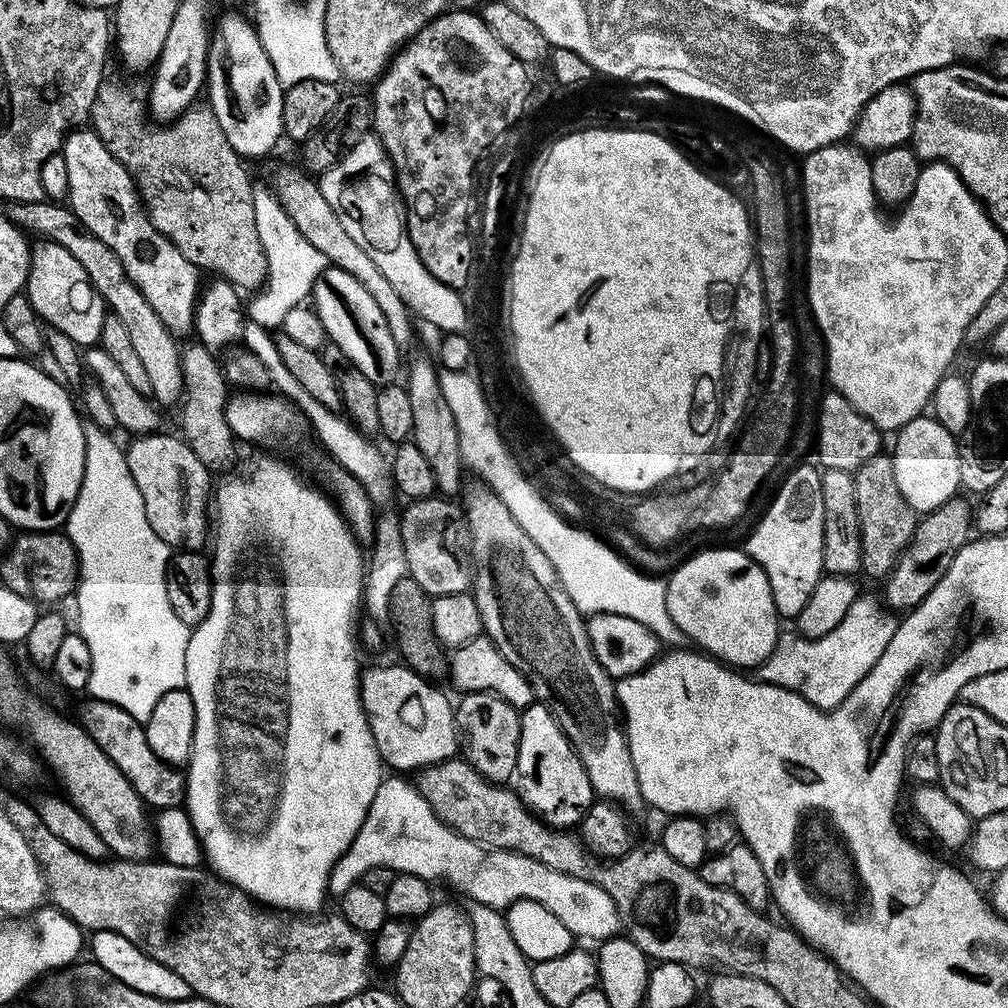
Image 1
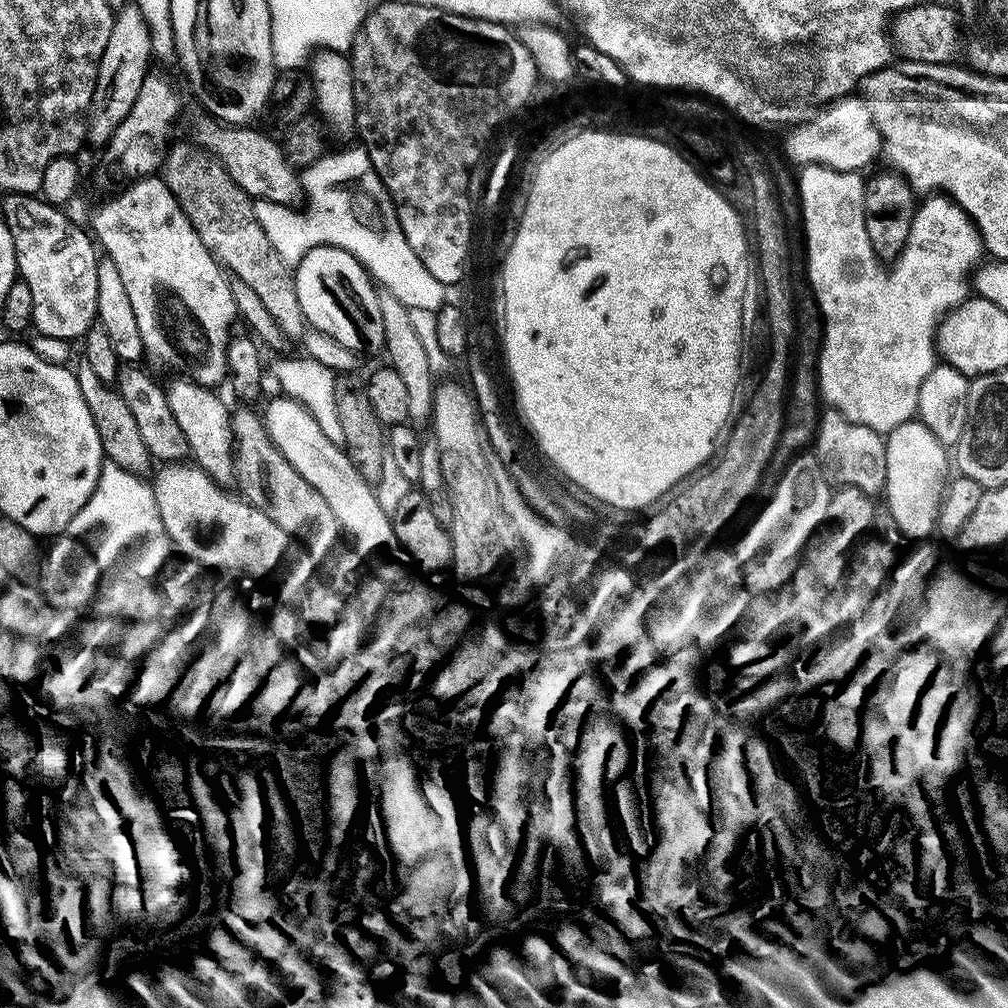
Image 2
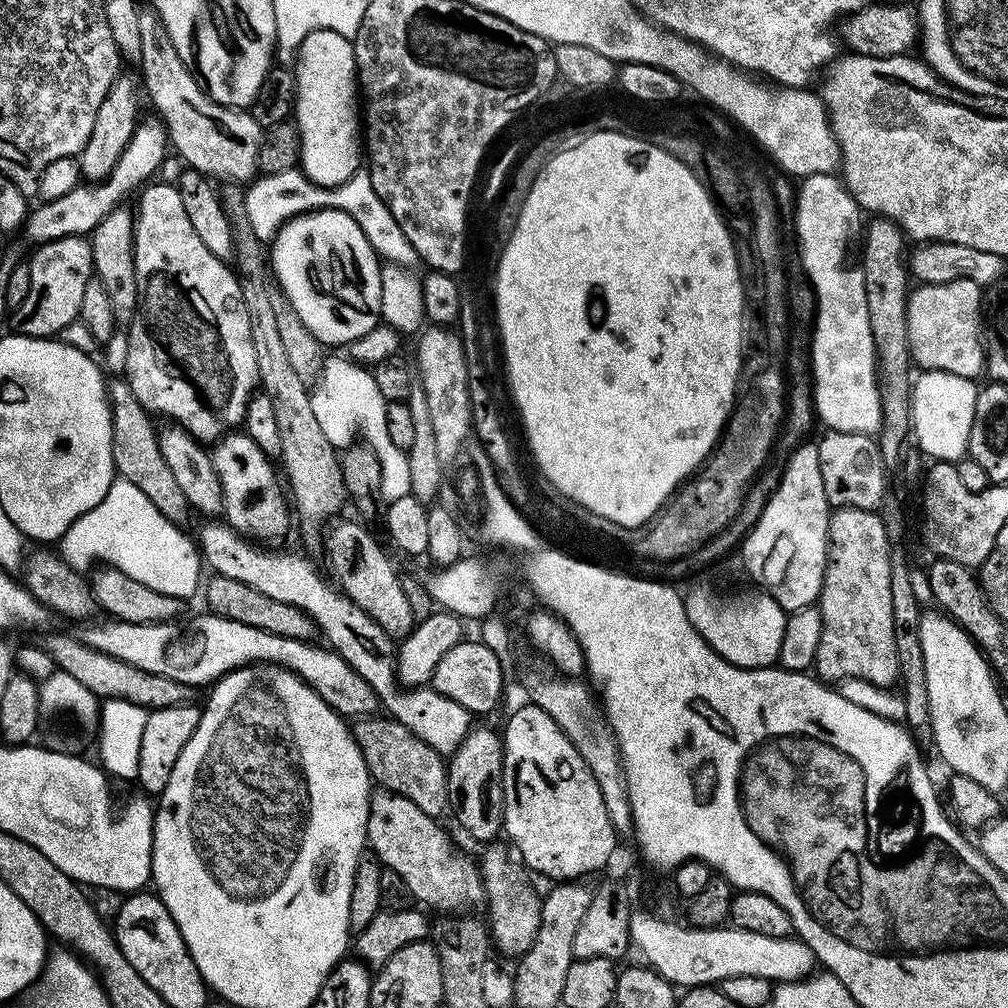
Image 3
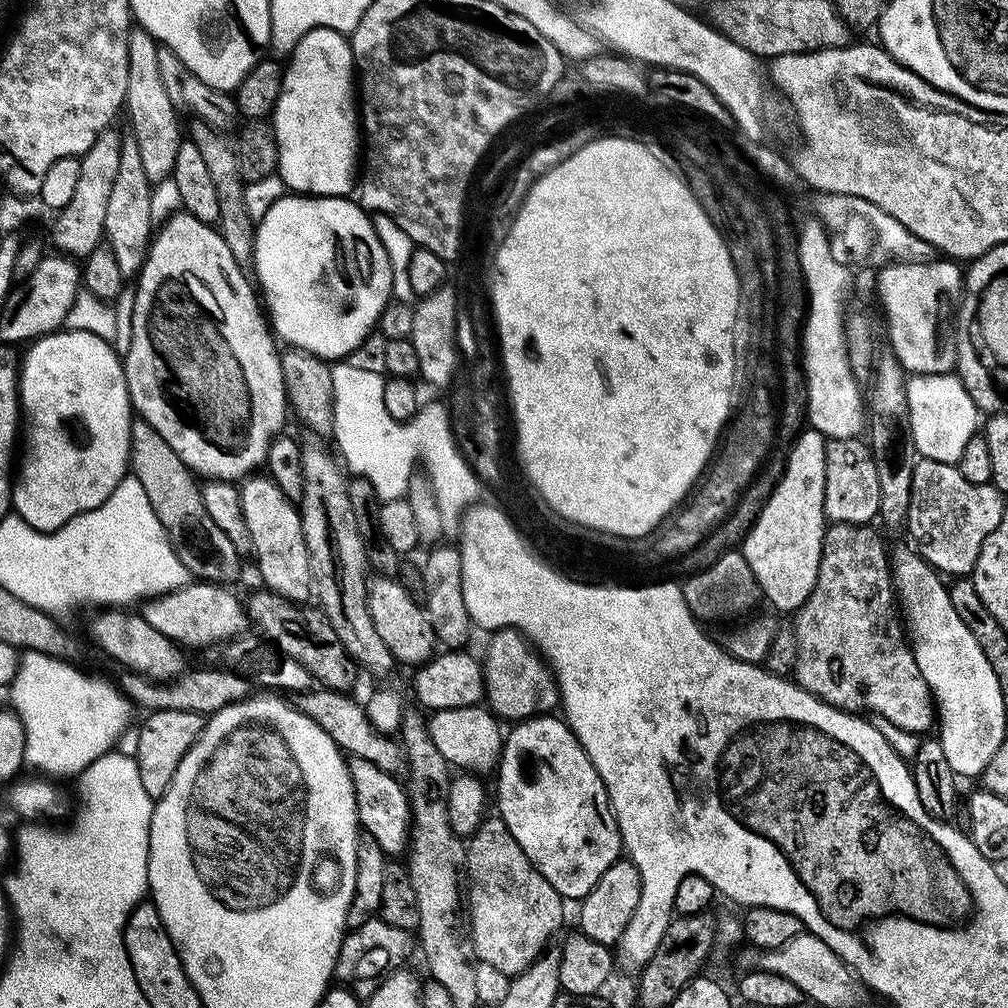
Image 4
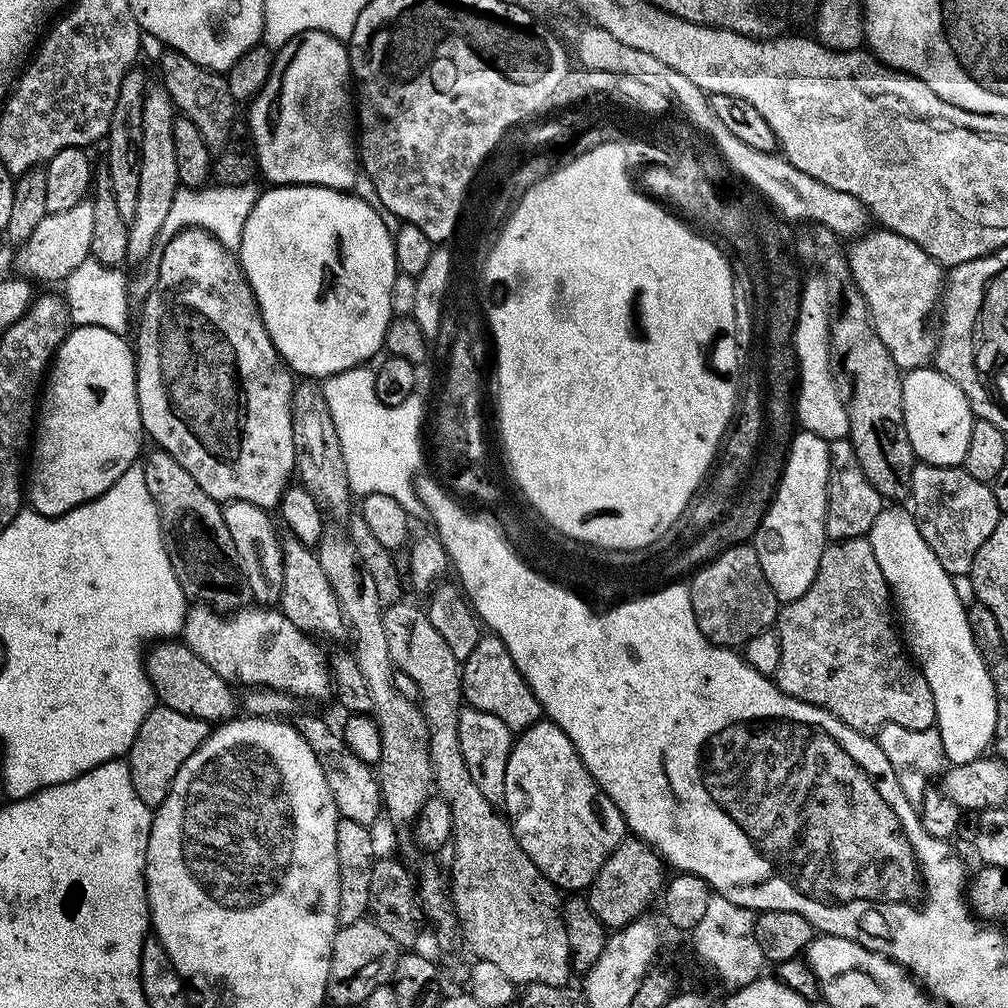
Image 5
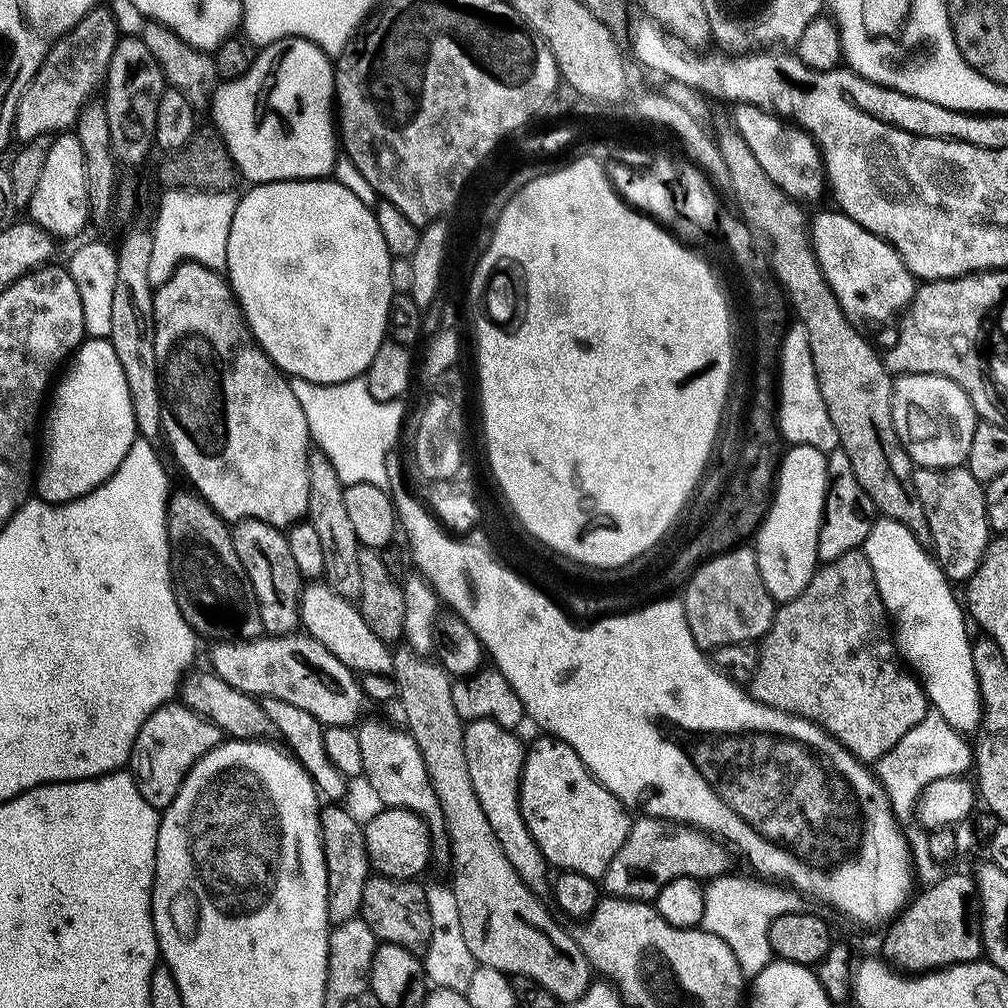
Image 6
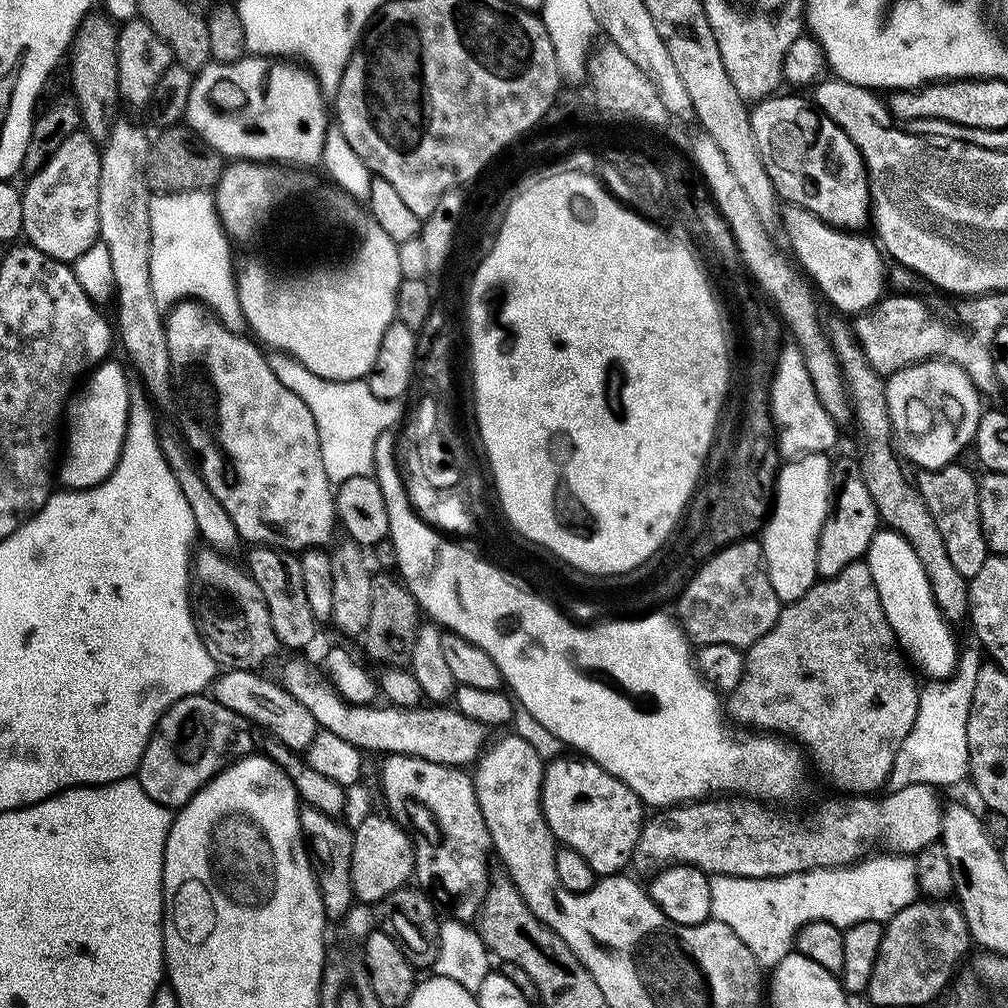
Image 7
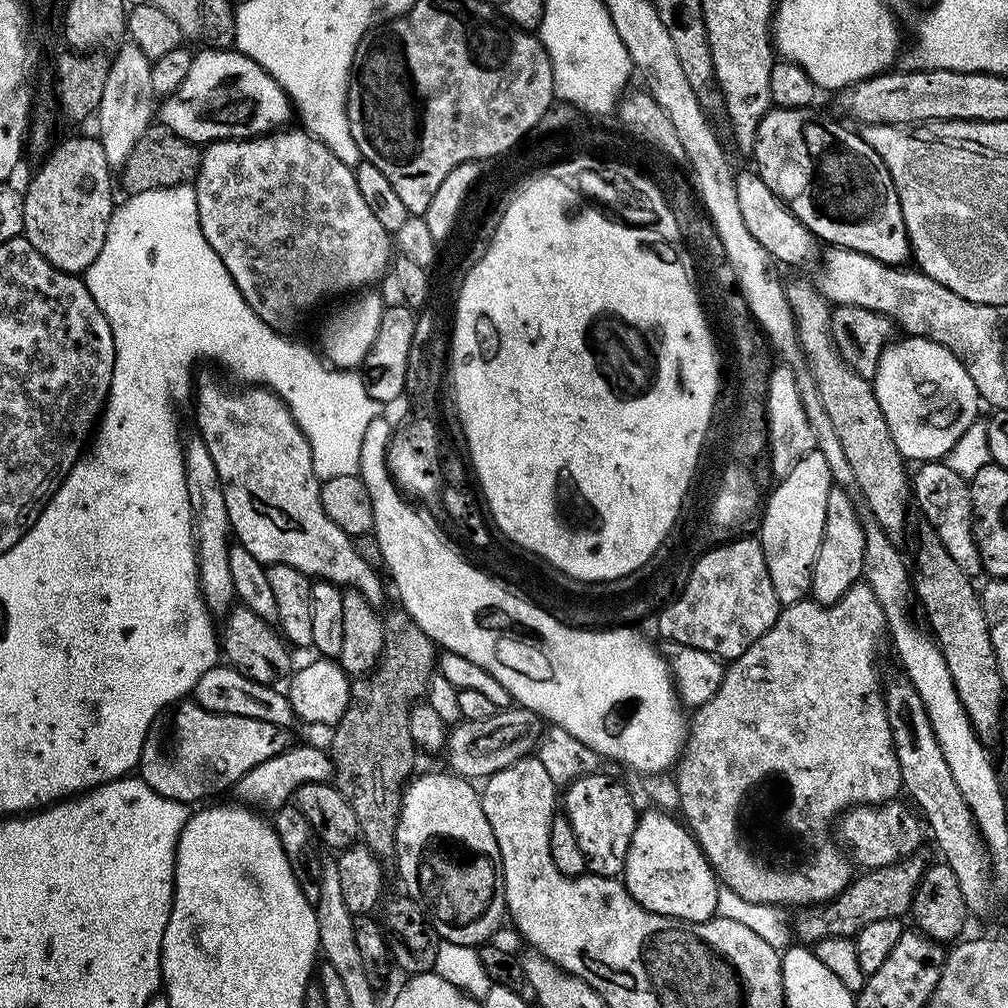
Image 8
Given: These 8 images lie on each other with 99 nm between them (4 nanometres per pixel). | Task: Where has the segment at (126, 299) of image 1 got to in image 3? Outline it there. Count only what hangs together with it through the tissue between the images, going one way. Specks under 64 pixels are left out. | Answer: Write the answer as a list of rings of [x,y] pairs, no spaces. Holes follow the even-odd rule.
[[[243,431],[222,436],[211,451],[212,465],[223,492],[223,519],[229,528],[245,538],[282,539],[290,528],[292,512],[271,466],[273,464],[253,439]]]

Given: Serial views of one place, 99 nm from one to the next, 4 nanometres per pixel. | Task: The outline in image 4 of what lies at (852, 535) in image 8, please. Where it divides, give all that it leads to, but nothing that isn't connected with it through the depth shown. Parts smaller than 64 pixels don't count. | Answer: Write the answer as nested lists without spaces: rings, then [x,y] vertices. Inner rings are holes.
[[[851,436],[828,440],[826,450],[826,482],[824,483],[824,519],[833,524],[872,524],[880,514],[878,466],[871,447],[863,439]]]

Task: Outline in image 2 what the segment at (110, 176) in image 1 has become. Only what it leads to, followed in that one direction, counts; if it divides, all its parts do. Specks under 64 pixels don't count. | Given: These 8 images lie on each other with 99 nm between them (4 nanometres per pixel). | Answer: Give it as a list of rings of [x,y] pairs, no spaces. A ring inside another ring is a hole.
[[[159,175],[145,176],[121,188],[124,189],[113,200],[106,201],[93,214],[91,231],[103,255],[118,266],[122,286],[126,286],[130,306],[134,306],[134,318],[138,318],[138,334],[142,334],[147,363],[177,368],[177,373],[187,373],[195,384],[215,389],[228,376],[228,341],[232,323],[238,320],[225,269],[200,243],[179,202]]]

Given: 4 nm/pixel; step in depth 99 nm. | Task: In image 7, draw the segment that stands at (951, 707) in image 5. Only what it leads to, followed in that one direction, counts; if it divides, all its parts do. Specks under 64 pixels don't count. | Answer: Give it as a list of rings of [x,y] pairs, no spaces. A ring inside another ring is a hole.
[[[880,528],[871,539],[864,561],[874,578],[875,589],[900,651],[917,669],[920,667],[925,672],[925,677],[947,680],[958,667],[958,645],[948,629],[951,628],[949,621],[944,619],[933,598],[929,579],[913,547],[892,529]]]

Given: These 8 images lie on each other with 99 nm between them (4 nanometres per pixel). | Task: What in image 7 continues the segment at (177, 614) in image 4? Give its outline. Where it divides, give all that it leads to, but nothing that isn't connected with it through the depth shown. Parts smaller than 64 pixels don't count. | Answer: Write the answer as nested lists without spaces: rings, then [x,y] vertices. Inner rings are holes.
[[[296,664],[282,679],[287,688],[310,714],[314,714],[317,725],[325,732],[338,734],[346,742],[368,752],[384,752],[383,754],[399,754],[417,756],[426,762],[447,764],[449,766],[475,765],[485,751],[484,739],[490,736],[489,729],[474,722],[474,718],[466,718],[466,714],[456,711],[452,706],[421,706],[418,708],[402,708],[395,706],[365,706],[352,704],[342,697],[334,687],[323,680],[312,680],[308,668],[304,664]]]

